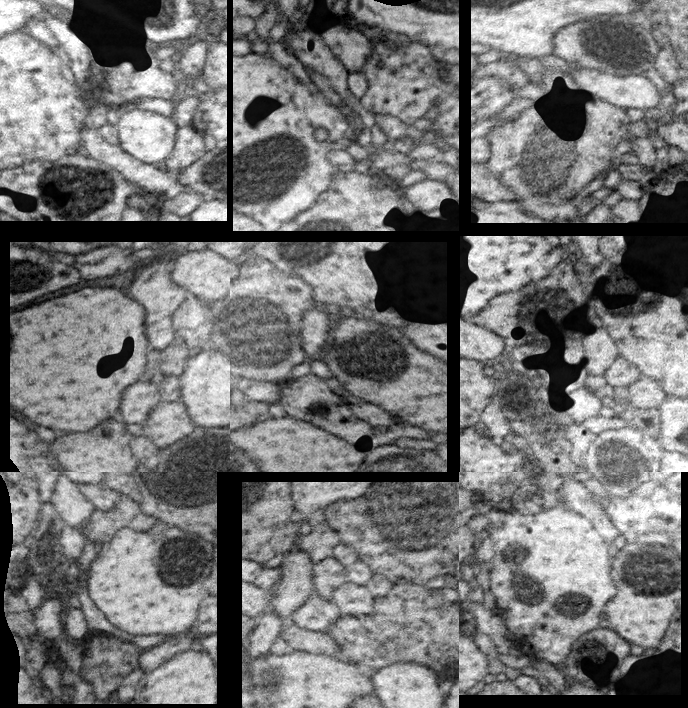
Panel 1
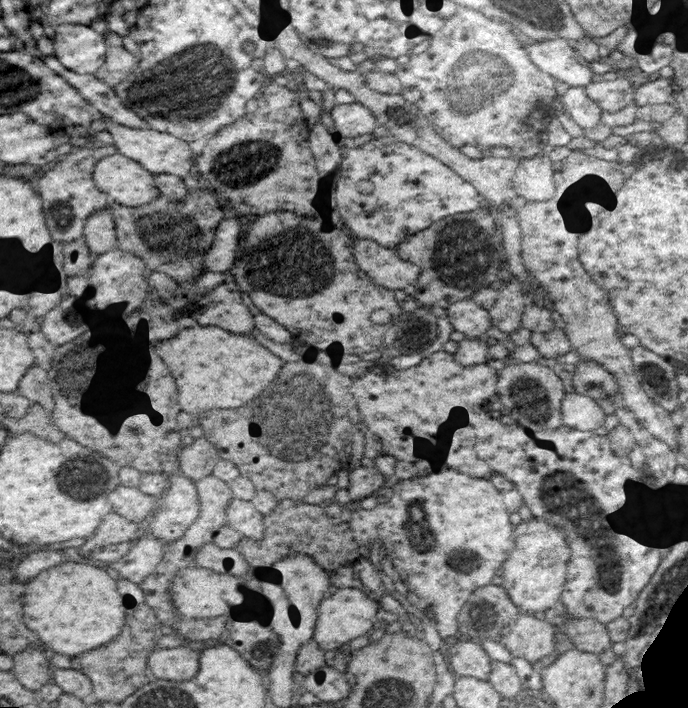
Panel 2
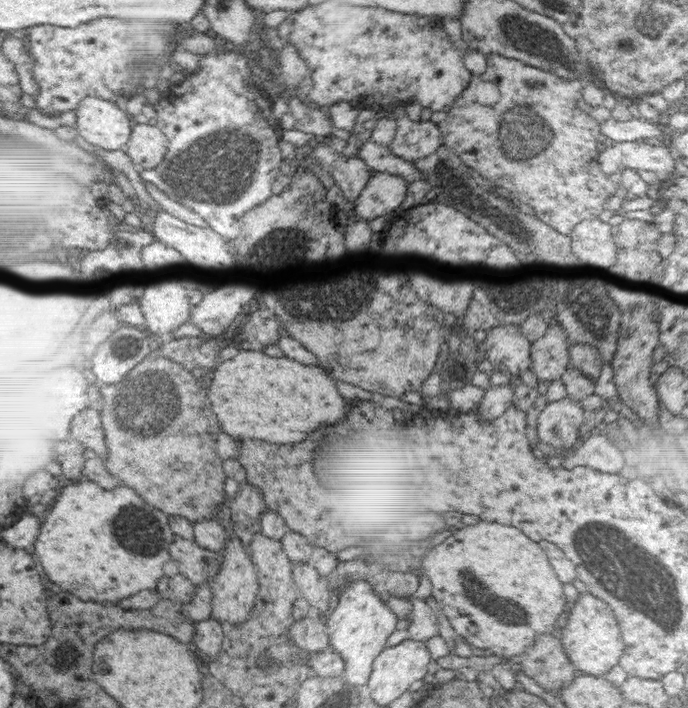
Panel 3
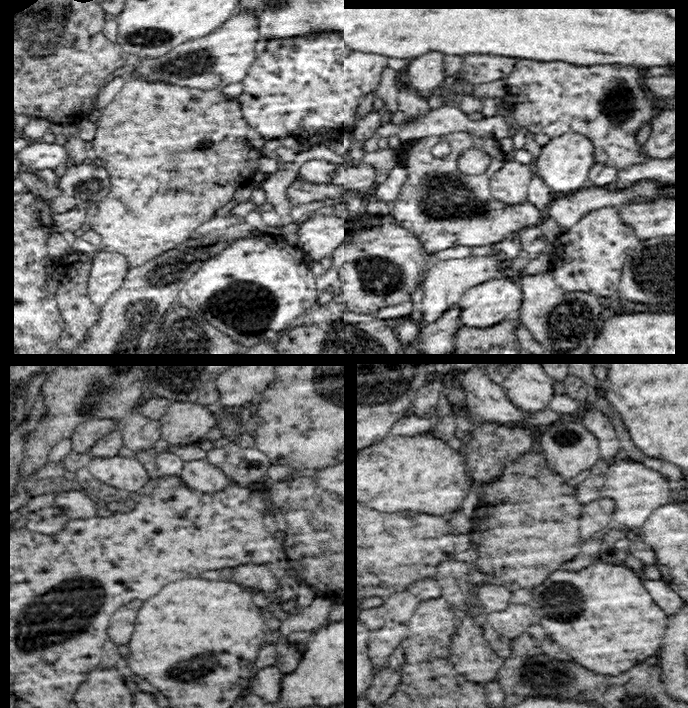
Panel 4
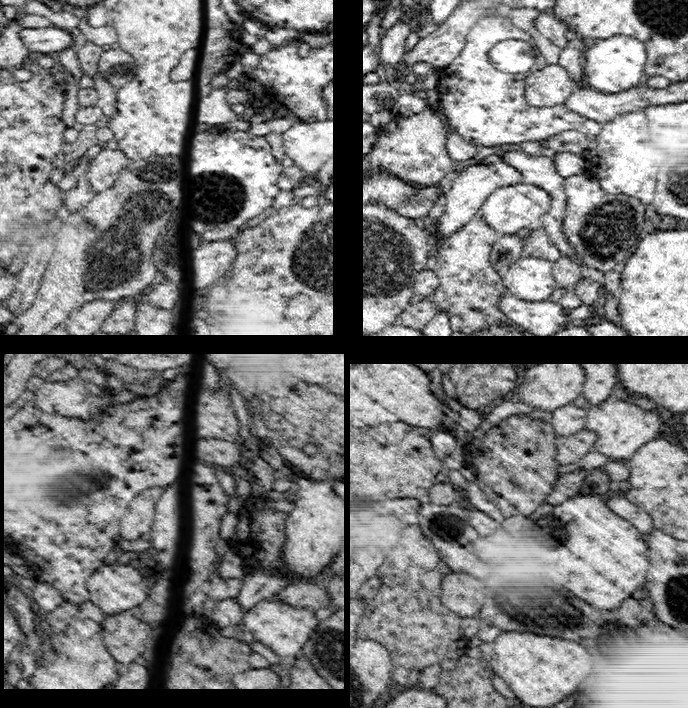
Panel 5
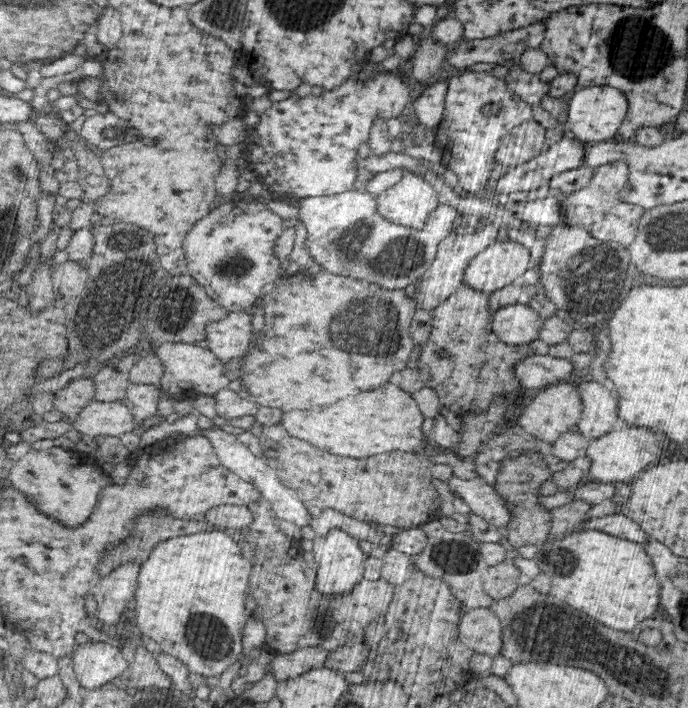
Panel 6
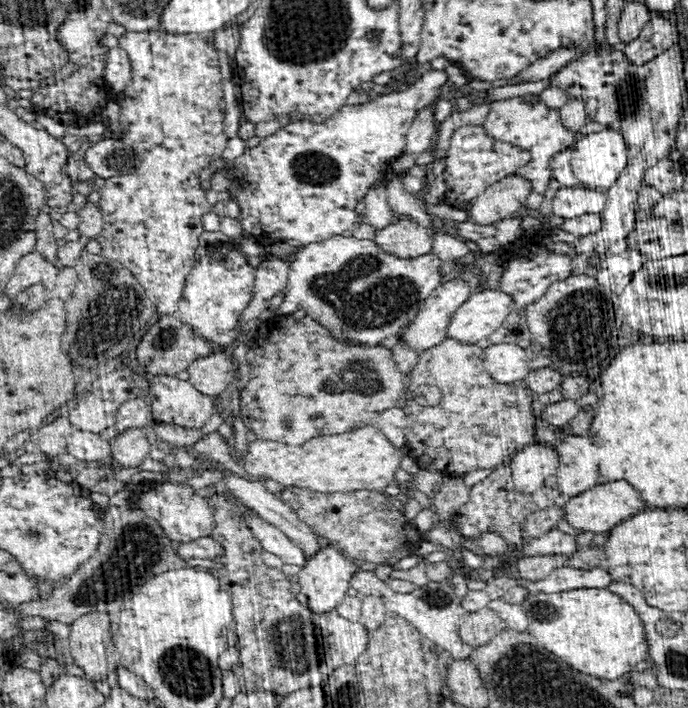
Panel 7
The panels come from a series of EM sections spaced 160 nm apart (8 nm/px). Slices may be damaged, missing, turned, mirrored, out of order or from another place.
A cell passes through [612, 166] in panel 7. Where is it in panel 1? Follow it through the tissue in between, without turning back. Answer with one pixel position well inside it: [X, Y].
[151, 137]

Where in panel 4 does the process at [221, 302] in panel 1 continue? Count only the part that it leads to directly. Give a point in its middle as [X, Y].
[499, 342]

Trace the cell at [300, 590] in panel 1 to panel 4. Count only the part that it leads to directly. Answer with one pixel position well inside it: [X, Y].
[472, 658]

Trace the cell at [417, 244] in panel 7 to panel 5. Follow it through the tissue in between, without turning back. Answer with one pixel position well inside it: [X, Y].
[412, 149]

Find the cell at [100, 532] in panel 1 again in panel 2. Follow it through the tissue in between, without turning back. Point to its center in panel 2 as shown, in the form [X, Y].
[39, 422]

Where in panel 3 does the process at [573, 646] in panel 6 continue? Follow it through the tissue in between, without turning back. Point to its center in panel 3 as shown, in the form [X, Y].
[60, 675]

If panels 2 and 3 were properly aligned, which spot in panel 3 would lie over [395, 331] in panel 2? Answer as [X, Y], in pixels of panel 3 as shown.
[438, 359]

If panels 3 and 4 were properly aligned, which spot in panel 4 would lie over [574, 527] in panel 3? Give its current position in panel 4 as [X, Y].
[105, 573]

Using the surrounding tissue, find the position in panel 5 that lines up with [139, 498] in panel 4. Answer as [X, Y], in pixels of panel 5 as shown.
[163, 377]

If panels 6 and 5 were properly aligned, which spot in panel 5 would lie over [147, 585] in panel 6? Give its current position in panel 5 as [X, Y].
[170, 522]

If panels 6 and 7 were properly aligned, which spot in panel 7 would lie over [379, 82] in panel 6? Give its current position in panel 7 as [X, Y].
[376, 119]

